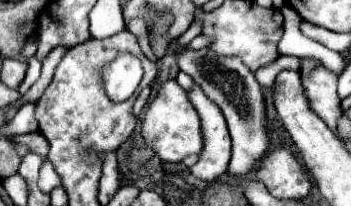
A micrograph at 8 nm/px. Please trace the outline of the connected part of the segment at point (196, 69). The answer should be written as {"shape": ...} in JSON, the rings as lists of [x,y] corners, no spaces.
{"shape":[[[188,49],[180,51],[178,67],[204,89],[204,93],[222,109],[228,121],[228,129],[232,135],[232,159],[228,165],[228,175],[248,175],[270,149],[270,135],[266,129],[266,101],[254,73],[240,59],[220,57],[210,49],[202,49],[202,53],[194,53]]]}

